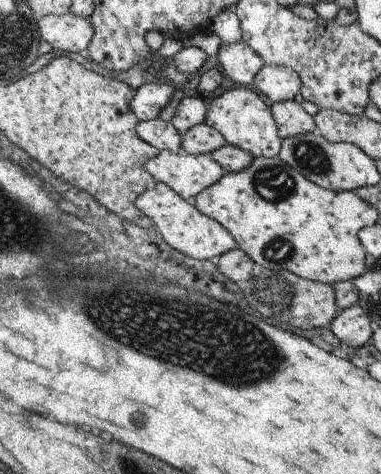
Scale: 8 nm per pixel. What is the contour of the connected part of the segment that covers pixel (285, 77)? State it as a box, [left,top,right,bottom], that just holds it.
[252,64,301,104]

